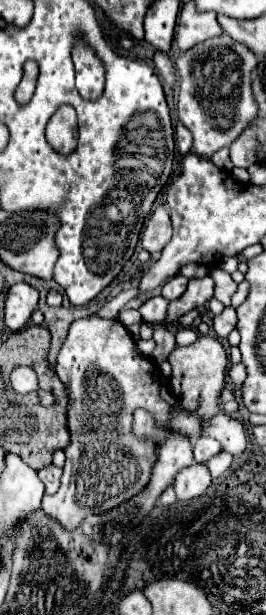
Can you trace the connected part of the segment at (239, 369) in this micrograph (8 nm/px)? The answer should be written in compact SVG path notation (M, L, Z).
M242 362L232 365L227 374L230 377L232 383L238 387L244 382L247 375L246 368Z

